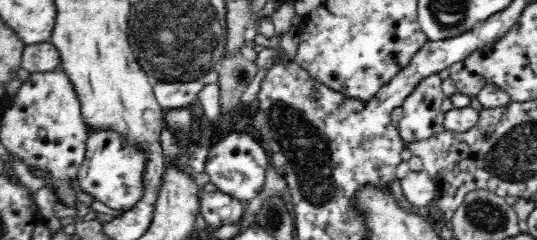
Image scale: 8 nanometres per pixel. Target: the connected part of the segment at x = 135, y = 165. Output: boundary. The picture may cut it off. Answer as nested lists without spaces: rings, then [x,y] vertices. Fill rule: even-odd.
[[[109,133],[89,135],[86,147],[87,154],[80,171],[81,189],[113,209],[132,206],[141,193],[140,173],[144,166],[142,155],[117,135]]]

